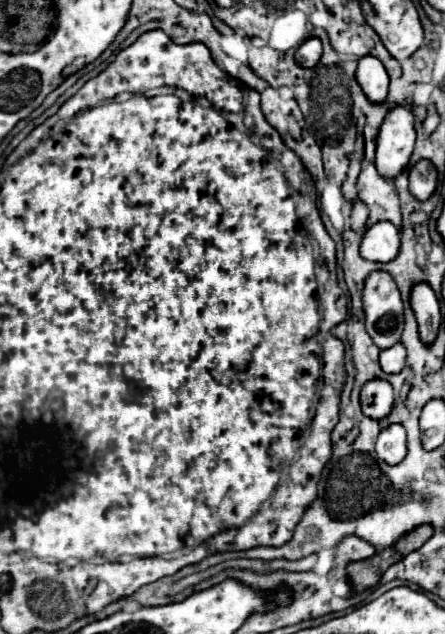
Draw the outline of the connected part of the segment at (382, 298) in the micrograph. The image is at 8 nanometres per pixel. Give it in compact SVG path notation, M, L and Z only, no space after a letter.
M374 272L366 278L364 290L366 332L380 350L400 342L404 330L404 302L398 286L386 272Z

